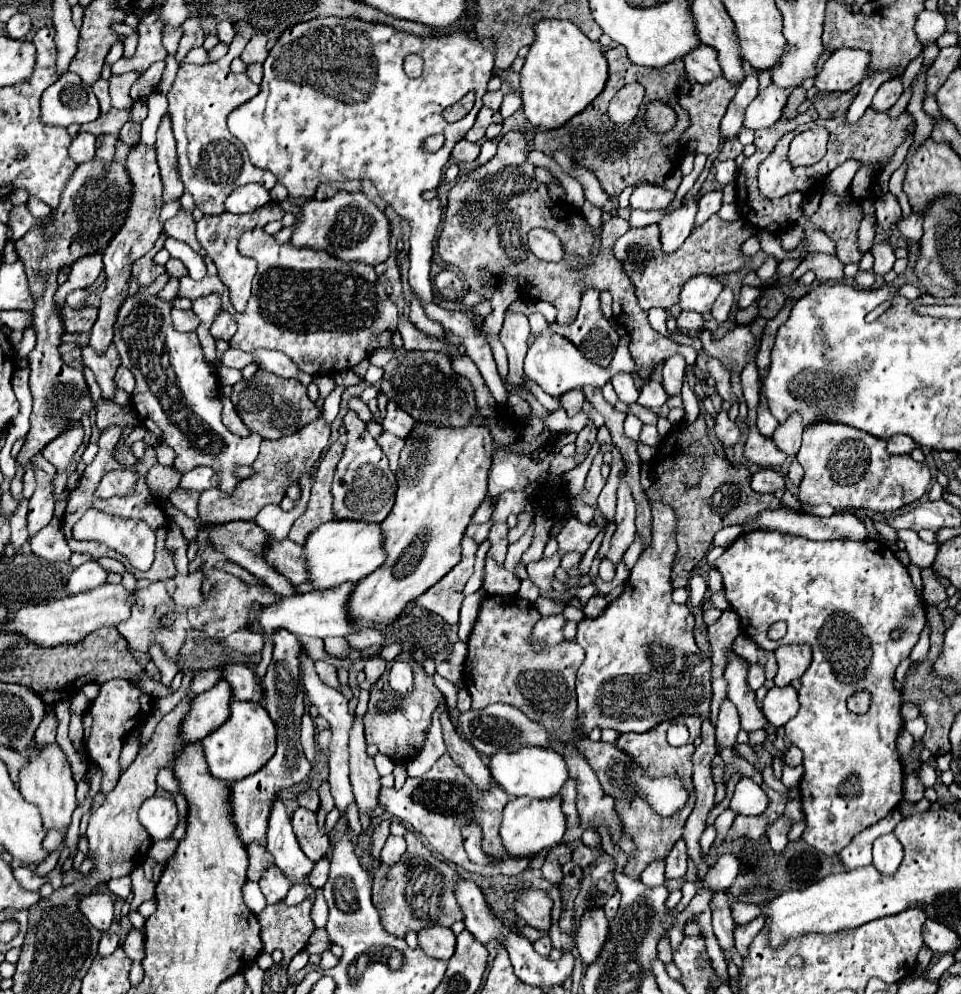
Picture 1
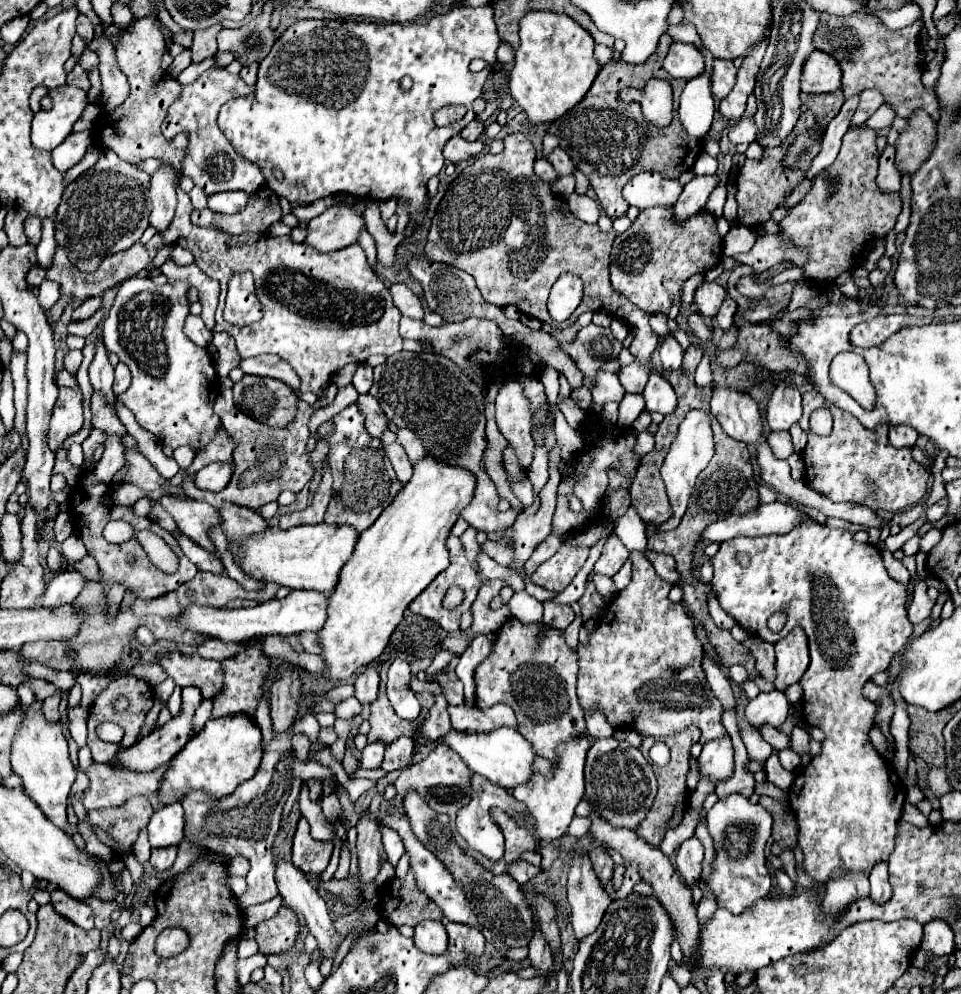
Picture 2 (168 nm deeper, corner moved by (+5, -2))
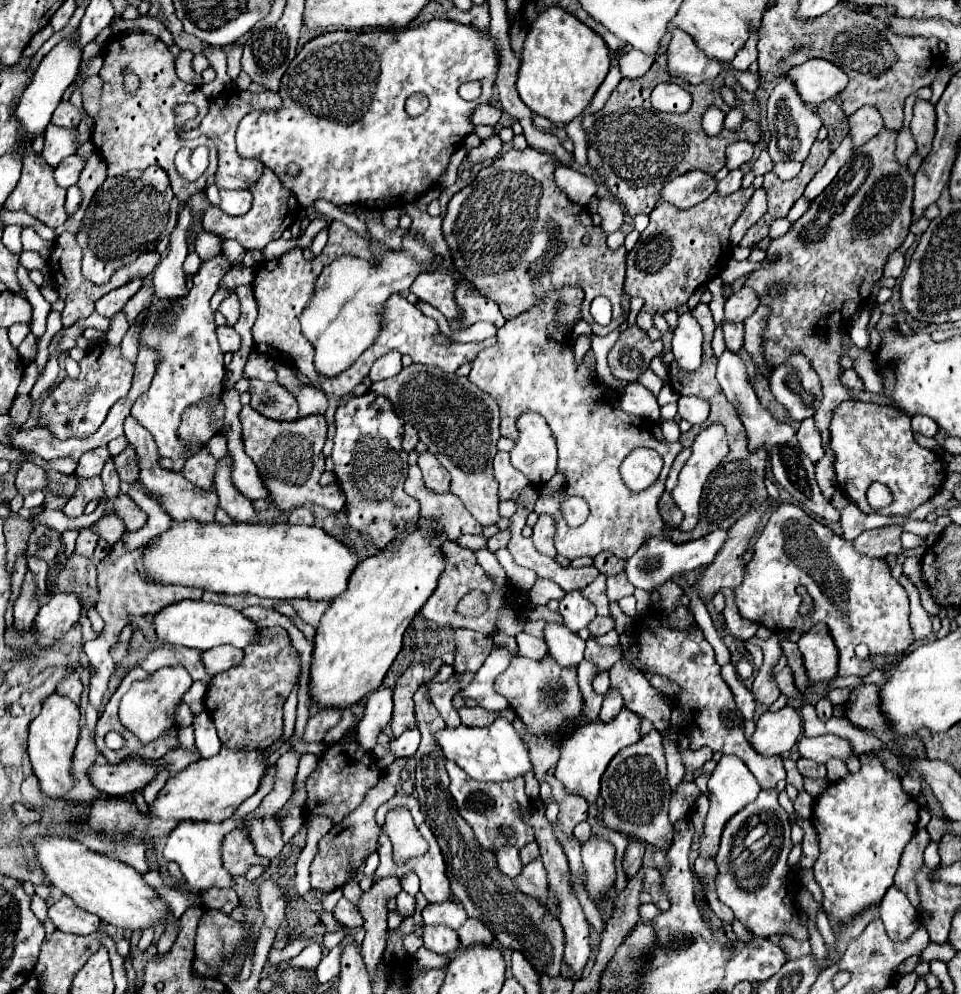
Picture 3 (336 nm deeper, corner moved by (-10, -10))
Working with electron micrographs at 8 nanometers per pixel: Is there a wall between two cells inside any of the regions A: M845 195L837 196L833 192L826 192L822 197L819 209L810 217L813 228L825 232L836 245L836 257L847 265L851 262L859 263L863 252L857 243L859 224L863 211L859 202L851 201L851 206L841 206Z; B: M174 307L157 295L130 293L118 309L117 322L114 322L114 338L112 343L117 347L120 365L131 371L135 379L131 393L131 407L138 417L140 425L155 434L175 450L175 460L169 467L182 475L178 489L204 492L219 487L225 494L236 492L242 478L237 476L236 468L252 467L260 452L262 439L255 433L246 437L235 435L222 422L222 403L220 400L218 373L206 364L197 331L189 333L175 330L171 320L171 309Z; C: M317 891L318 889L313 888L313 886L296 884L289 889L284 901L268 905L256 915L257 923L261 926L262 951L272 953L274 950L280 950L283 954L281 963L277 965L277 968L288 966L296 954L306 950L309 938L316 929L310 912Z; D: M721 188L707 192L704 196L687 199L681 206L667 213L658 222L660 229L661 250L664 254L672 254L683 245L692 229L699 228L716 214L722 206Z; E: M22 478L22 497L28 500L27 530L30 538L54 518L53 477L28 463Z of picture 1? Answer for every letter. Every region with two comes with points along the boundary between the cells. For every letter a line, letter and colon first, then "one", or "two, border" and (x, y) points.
A: one
B: two, border (182, 475), (193, 467), (207, 466), (212, 468), (217, 474), (218, 486)
C: two, border (313, 897), (305, 898), (294, 905), (286, 905), (284, 900)
D: two, border (698, 197), (697, 209), (692, 224), (693, 228)
E: two, border (34, 467), (33, 473), (36, 483), (28, 501)

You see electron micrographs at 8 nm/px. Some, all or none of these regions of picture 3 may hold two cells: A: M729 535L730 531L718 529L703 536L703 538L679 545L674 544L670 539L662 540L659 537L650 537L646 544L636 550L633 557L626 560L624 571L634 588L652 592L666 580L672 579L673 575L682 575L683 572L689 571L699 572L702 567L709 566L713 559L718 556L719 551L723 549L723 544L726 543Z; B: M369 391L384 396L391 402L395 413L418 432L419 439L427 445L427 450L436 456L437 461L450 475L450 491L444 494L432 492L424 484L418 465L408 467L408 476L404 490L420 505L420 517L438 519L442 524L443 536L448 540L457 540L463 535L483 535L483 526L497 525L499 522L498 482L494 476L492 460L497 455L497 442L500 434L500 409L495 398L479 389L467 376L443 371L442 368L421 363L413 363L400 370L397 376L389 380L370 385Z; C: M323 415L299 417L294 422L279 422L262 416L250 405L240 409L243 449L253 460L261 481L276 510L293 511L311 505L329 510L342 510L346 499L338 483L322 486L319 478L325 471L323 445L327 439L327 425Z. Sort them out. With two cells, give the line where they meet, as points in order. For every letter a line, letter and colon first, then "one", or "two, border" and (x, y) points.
A: one
B: two, border (450, 490), (465, 508), (482, 527)
C: one

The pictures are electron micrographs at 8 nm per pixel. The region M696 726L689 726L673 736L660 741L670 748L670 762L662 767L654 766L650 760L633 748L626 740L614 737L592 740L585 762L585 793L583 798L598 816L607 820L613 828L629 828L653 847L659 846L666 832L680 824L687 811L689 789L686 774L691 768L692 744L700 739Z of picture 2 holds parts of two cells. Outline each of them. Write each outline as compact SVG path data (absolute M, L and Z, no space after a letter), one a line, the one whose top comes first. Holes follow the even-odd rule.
M689 726L685 730L677 732L673 736L663 737L660 741L664 742L670 748L670 762L662 767L656 767L655 778L657 780L657 793L653 806L648 810L645 820L635 830L643 840L653 847L659 846L666 832L680 824L684 813L687 811L687 799L689 798L689 789L686 787L686 774L691 768L689 761L691 759L692 744L700 739L700 731L696 726Z
M614 737L601 738L592 740L591 746L588 749L586 762L585 762L585 793L583 798L588 801L592 806L592 811L596 811L598 816L601 816L603 820L607 820L613 828L629 828L630 830L637 830L638 826L645 820L648 810L653 806L657 793L657 780L655 778L654 765L644 755L640 753L639 748L633 748L626 742L626 740L617 740Z

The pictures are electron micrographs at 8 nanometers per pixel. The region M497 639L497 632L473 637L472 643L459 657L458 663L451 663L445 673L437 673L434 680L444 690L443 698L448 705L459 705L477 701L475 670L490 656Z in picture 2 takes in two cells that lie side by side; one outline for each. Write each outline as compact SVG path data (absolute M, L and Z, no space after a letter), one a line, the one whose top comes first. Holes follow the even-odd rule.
M489 632L473 637L472 643L459 657L454 672L463 682L463 694L465 702L475 705L477 701L475 686L475 670L488 656L490 656L497 639L497 632Z
M451 663L445 673L437 673L434 680L444 690L443 698L446 698L448 705L459 705L465 703L463 694L463 682L458 679L454 672L457 663Z

